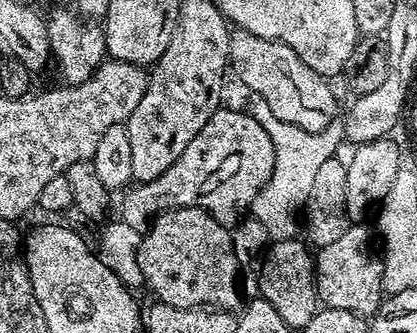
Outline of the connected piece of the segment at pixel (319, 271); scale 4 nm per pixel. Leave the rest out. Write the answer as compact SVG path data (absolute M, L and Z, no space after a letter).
M366 225L347 226L346 232L332 245L317 248L314 261L314 284L318 290L318 298L332 309L346 309L348 313L356 313L363 317L373 317L378 314L378 306L382 304L384 292L382 289L382 260L376 254L376 247L370 244L370 231Z

